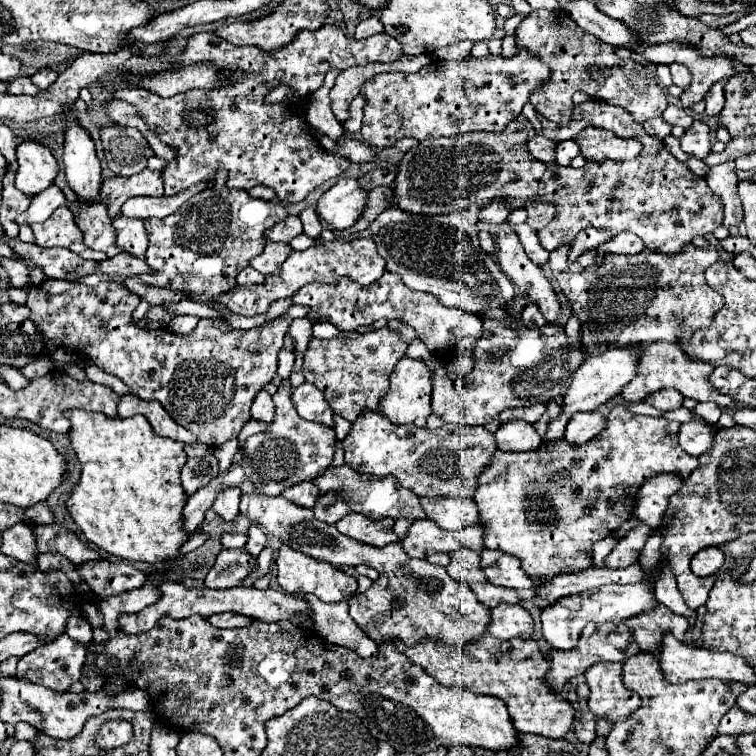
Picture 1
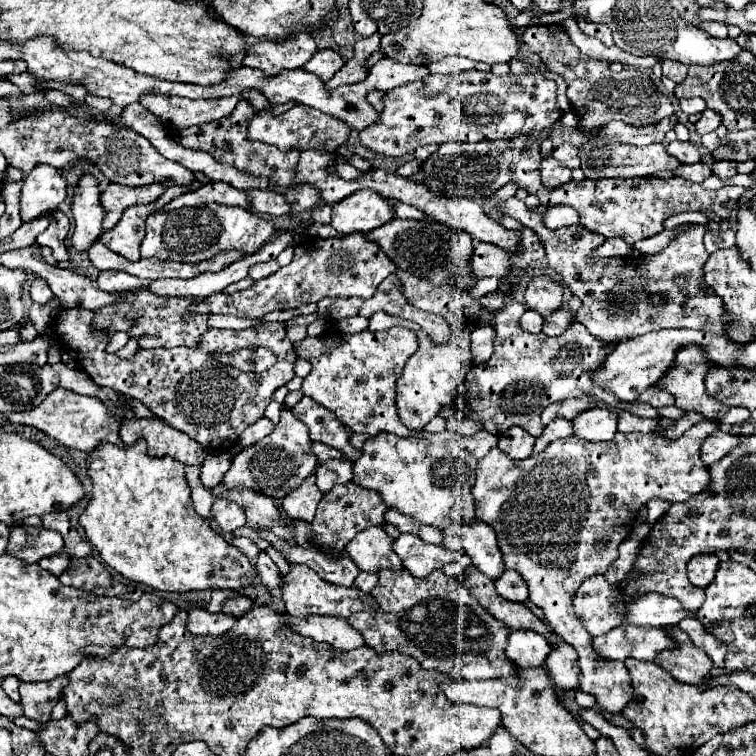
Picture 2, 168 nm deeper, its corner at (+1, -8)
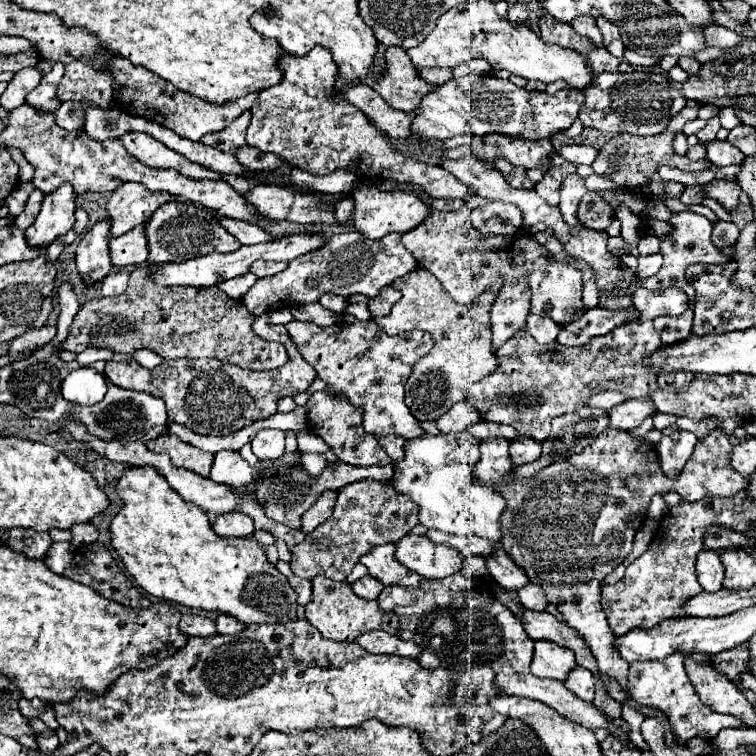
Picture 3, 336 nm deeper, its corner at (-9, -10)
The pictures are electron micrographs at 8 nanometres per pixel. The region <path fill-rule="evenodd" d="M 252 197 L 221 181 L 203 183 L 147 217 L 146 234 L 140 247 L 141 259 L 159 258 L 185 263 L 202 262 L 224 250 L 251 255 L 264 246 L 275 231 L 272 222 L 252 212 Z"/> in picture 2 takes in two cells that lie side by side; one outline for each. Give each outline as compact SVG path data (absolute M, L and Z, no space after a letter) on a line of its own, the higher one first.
M211 181L203 183L196 190L181 194L181 196L163 206L162 210L175 210L185 206L194 207L216 203L226 206L240 206L241 209L251 210L253 201L250 194L244 190L239 190L230 184L221 181Z
M209 203L154 211L146 220L146 234L140 247L140 256L141 259L155 257L166 261L197 263L213 258L214 254L224 250L237 250L251 255L264 246L275 229L272 222L262 219L261 214L241 209L240 206Z

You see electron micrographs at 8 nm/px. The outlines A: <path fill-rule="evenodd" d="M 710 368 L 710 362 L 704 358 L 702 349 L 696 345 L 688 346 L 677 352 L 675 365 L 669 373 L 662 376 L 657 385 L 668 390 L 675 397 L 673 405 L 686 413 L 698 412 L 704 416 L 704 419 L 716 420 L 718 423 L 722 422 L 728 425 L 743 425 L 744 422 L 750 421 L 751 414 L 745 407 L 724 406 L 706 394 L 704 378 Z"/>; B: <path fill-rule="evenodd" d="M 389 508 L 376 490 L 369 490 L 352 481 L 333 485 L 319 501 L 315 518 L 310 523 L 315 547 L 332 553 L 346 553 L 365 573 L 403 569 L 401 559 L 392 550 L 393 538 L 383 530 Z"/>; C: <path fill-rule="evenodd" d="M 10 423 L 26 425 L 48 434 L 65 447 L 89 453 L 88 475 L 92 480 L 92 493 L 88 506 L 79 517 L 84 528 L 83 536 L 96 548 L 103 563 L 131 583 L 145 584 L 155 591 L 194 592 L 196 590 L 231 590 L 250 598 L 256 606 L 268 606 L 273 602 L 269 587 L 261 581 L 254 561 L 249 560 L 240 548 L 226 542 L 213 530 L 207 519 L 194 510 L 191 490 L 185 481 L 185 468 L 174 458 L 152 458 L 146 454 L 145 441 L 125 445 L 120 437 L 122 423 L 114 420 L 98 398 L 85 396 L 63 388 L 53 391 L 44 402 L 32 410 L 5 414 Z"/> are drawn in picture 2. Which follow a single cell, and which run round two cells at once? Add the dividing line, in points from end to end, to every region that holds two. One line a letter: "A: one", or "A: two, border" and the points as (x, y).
A: one
B: two, border (382, 527), (380, 525), (372, 525), (362, 529), (347, 544), (345, 547), (346, 552)
C: two, border (126, 447), (104, 442), (89, 453)

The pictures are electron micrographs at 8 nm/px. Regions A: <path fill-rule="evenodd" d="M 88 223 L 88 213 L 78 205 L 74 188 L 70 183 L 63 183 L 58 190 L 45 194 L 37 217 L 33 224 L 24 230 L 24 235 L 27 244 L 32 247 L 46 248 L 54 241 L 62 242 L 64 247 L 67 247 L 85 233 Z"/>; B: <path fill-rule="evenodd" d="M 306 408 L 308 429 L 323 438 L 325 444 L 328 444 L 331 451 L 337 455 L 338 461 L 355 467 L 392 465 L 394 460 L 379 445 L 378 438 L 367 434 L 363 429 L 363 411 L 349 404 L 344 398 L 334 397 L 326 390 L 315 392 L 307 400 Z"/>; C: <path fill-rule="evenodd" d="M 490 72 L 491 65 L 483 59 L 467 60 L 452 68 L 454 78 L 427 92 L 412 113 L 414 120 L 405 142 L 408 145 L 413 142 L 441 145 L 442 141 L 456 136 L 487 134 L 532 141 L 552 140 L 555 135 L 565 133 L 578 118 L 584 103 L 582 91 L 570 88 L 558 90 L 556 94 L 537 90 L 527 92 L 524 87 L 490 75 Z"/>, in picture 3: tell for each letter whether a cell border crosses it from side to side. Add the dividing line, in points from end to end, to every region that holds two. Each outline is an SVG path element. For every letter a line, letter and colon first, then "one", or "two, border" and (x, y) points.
A: two, border (78, 205), (73, 214), (74, 221), (72, 226), (56, 240)
B: one
C: two, border (489, 74), (471, 73), (454, 78)

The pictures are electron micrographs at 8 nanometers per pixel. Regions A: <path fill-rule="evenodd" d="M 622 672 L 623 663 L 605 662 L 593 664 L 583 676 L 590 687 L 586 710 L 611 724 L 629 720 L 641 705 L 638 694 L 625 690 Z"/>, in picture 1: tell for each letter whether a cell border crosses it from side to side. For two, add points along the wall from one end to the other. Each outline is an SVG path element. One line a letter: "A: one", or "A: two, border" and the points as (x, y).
A: one

